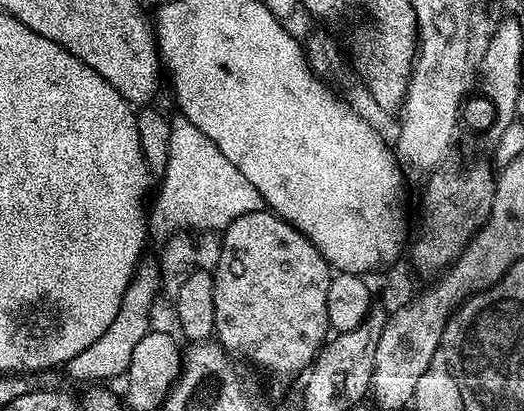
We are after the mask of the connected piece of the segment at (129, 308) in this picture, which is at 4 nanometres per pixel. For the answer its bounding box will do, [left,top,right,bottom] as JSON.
[64,262,160,384]

